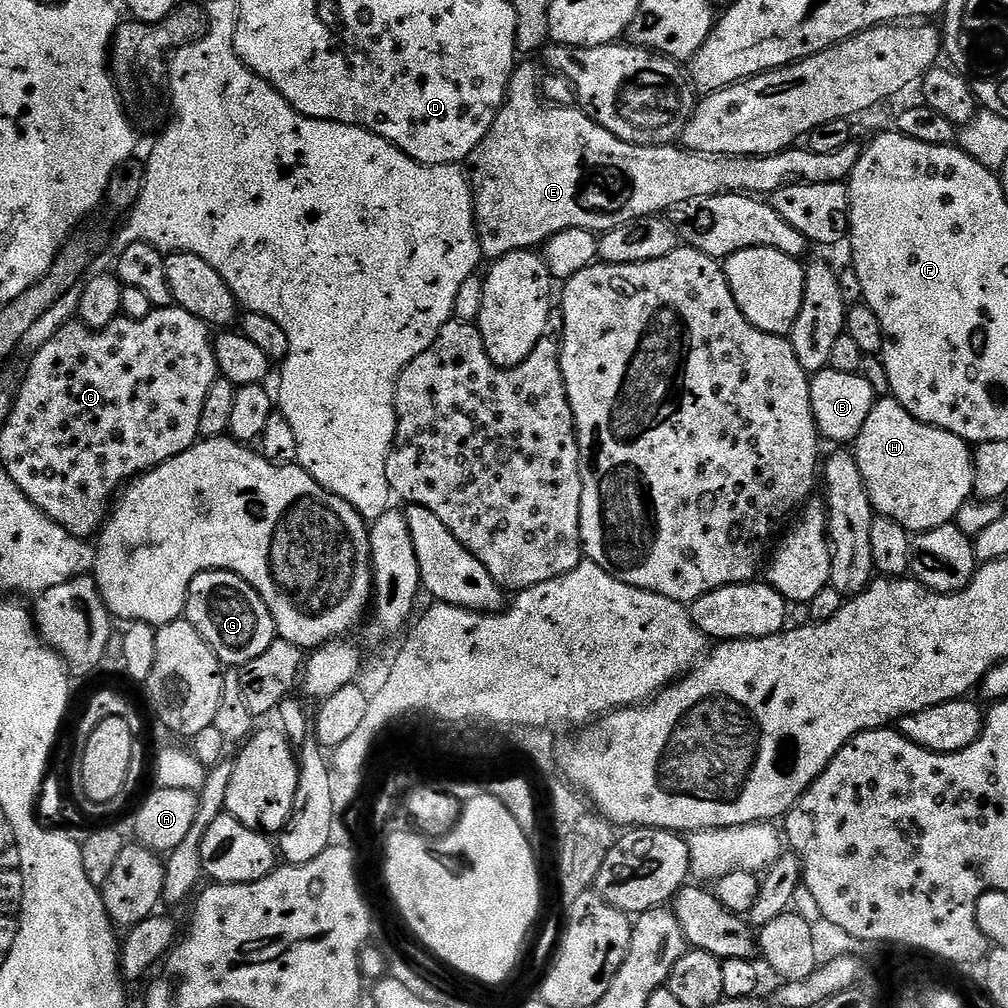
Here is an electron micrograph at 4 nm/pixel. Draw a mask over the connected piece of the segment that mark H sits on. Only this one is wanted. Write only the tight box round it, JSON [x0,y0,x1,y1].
[854,399,974,533]

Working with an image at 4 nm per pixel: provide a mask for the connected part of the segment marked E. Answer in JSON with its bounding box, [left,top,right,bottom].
[466,63,862,262]

